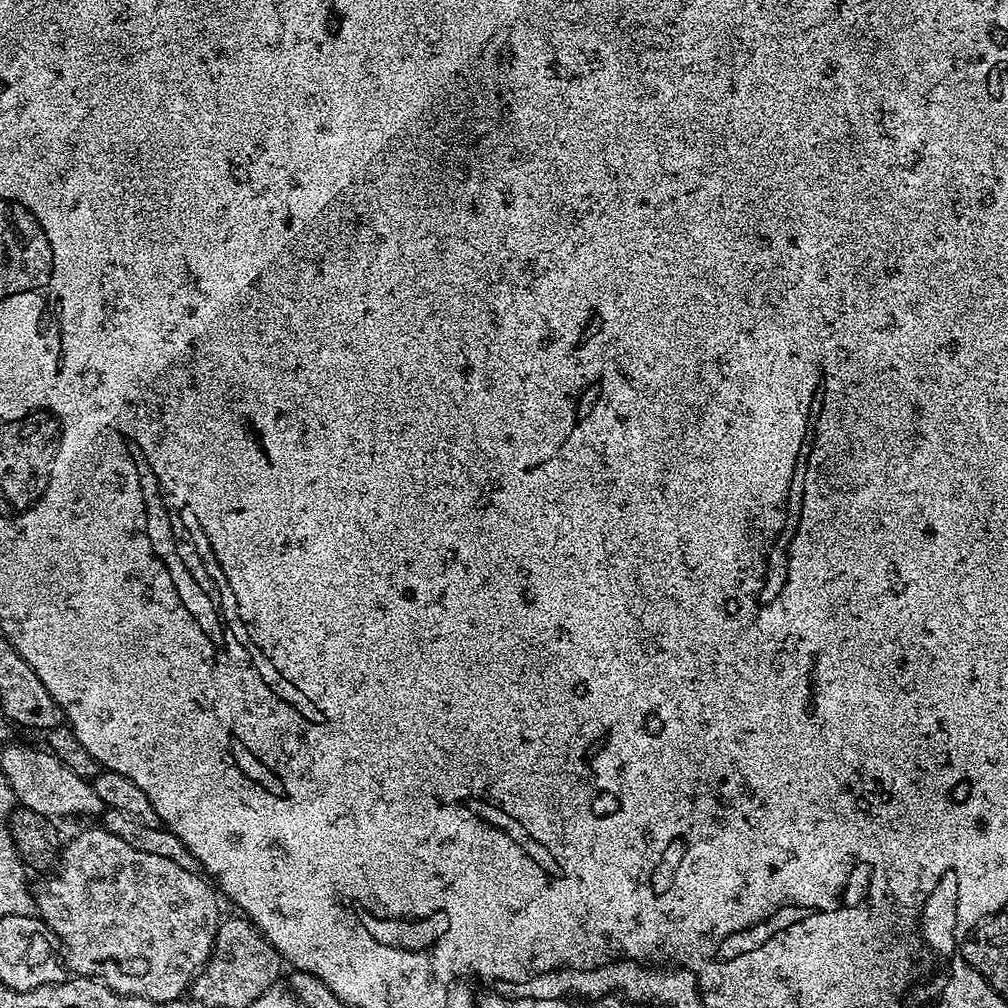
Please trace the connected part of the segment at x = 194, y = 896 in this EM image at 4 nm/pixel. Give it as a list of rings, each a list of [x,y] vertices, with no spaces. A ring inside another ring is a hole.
[[[102,826],[88,828],[85,832],[78,833],[69,844],[67,841],[63,845],[55,869],[49,871],[41,880],[44,881],[38,886],[35,885],[34,888],[36,912],[40,919],[46,922],[49,930],[56,935],[59,947],[66,957],[67,967],[76,976],[88,976],[91,980],[101,980],[104,985],[120,996],[137,996],[158,1002],[179,1000],[191,989],[196,975],[203,970],[204,965],[212,956],[212,950],[216,946],[216,931],[219,930],[222,919],[221,897],[218,895],[217,889],[199,871],[182,870],[182,866],[178,866],[178,862],[170,862],[170,858],[158,858],[158,854],[146,854],[142,850],[134,850],[134,846],[122,842],[122,838],[110,834]]]

